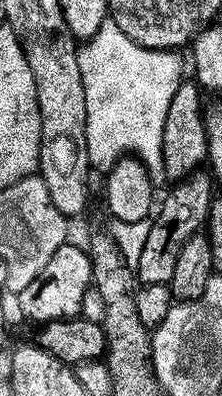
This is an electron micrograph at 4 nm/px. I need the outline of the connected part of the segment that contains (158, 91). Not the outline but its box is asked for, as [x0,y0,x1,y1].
[77,18,188,185]

